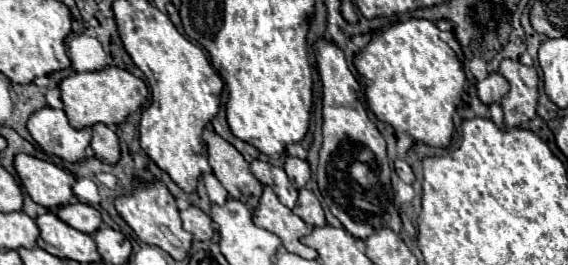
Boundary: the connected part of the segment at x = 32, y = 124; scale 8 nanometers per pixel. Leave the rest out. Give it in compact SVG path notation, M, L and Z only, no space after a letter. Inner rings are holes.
M44 107L28 119L28 131L48 155L58 155L64 161L78 163L86 159L90 145L90 129L74 129L64 111Z

